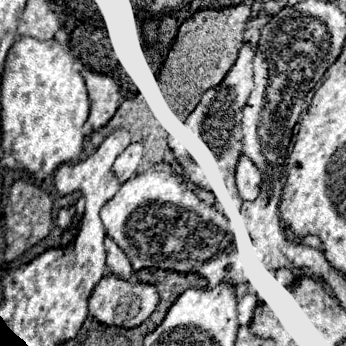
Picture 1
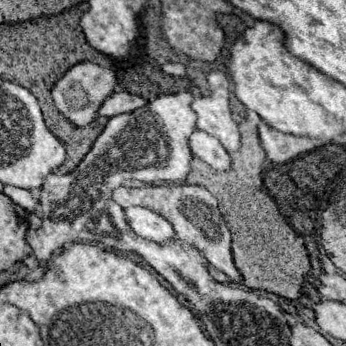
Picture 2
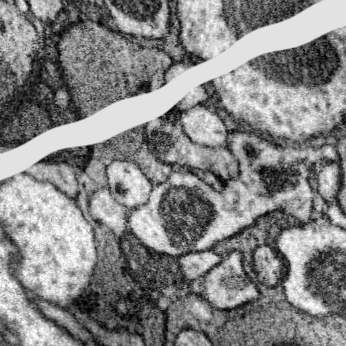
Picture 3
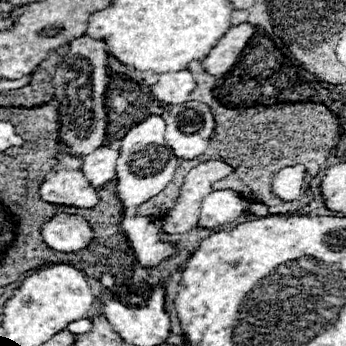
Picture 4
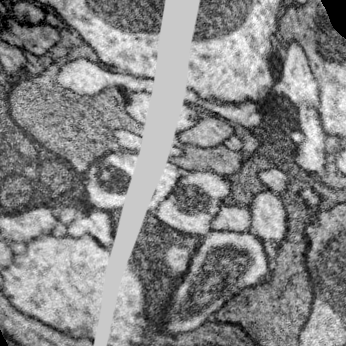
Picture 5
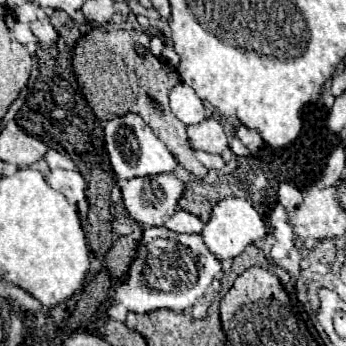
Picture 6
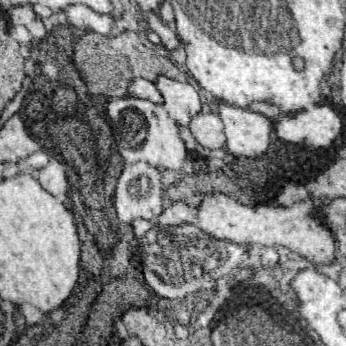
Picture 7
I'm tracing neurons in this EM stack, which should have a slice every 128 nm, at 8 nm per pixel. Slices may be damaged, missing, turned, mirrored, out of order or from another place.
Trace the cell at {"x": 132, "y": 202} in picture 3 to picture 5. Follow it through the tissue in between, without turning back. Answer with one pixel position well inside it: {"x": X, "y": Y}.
{"x": 117, "y": 179}

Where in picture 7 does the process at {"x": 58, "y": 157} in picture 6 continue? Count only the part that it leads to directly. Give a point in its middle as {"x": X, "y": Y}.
{"x": 39, "y": 161}

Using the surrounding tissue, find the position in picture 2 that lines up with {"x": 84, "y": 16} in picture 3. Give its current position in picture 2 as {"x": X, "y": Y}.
{"x": 299, "y": 292}

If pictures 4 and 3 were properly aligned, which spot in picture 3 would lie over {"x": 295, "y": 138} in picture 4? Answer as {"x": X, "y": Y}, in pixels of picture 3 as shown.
{"x": 102, "y": 63}

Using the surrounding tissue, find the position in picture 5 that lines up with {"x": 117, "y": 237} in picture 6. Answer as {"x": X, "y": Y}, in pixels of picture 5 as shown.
{"x": 166, "y": 255}

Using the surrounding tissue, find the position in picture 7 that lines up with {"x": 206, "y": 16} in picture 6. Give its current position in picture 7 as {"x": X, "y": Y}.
{"x": 206, "y": 20}

